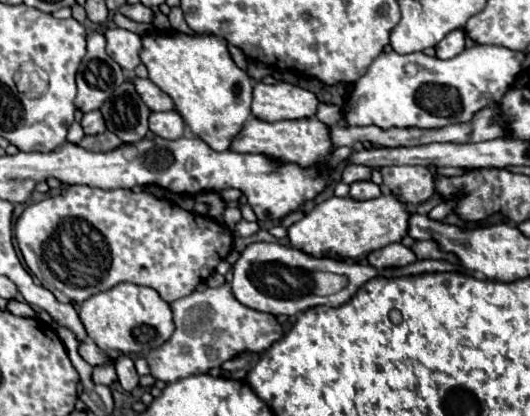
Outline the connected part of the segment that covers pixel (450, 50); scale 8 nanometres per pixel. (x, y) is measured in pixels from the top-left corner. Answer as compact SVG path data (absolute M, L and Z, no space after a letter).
M461 29L451 31L451 33L435 47L439 59L451 59L451 57L459 55L463 49L465 49L465 33L463 33Z

